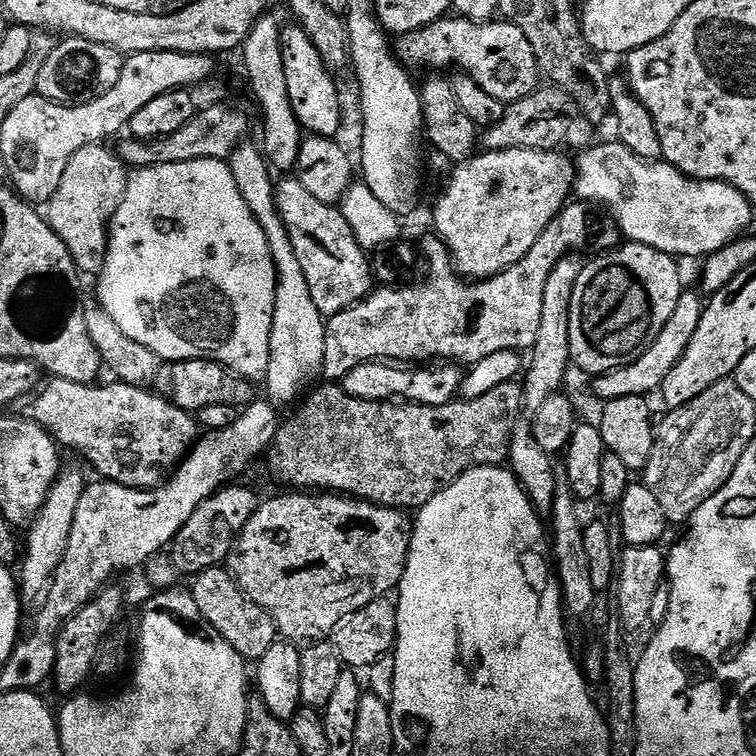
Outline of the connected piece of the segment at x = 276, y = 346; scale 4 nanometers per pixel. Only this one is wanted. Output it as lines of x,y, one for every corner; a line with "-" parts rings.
248,142
241,143
240,147
232,152
228,165
234,174
234,182
238,182
242,198
246,198
246,206
250,206
250,214
254,214
258,226
262,226
266,234
272,262
276,267
276,293
274,318
270,330
266,396
273,404
283,406
290,403
296,395
299,397
309,387
307,384
318,376
322,369
326,317
318,310
318,306
314,306
314,298
310,298
310,286
306,286
302,265
298,263
298,256
294,254
294,242
290,242
290,234
276,205
276,184
274,179
272,180
274,172
263,151
259,147
251,148

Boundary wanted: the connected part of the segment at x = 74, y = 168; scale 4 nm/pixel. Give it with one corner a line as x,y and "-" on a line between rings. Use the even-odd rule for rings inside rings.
104,144
82,146
82,150
78,150
78,154
70,158
66,172
62,174
62,182
58,182
58,190
54,190
54,198
47,202
48,225
54,230
54,234
58,234
58,238
62,238
62,242
66,242
66,250
70,250
77,268
85,277
95,277
104,269
104,256
108,252
108,225
113,213
124,201
129,175
129,169
113,149
111,152

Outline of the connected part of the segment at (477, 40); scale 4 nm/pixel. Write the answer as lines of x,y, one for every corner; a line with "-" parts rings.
449,14
430,26
399,37
395,41
394,51
400,63
412,70
452,68
464,72
474,78
474,82
478,82
486,94
498,98
505,106
537,91
536,79
539,81
542,76
536,65
534,50
530,50
530,42
526,42
526,34
503,18
481,22
468,20
459,14

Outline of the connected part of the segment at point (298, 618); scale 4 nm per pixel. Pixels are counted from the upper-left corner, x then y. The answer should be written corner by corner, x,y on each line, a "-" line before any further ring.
347,494
292,495
296,496
276,496
261,503
254,518
246,522
232,543
226,567
242,591
270,614
283,639
319,642
331,637
338,622
354,614
354,610
362,610
362,606
370,606
370,602
385,599
399,589
414,524
407,511
357,500

